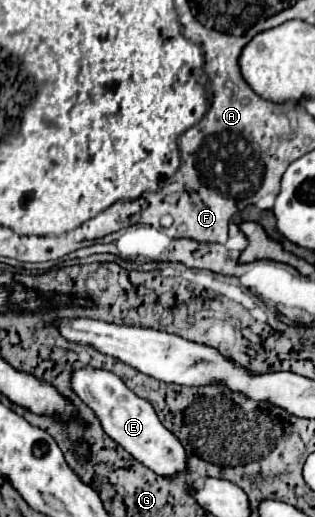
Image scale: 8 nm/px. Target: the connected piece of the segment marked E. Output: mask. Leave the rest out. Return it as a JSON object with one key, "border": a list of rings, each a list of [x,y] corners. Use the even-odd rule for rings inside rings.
{"border":[[[74,370],[72,372],[72,388],[74,392],[96,412],[96,416],[102,422],[104,432],[116,440],[122,448],[126,448],[136,460],[140,460],[144,466],[152,468],[158,476],[176,476],[184,470],[188,470],[188,456],[184,452],[184,446],[180,440],[176,440],[176,434],[164,428],[160,424],[152,404],[148,400],[136,396],[132,390],[126,388],[126,384],[112,372],[106,370]]]}

